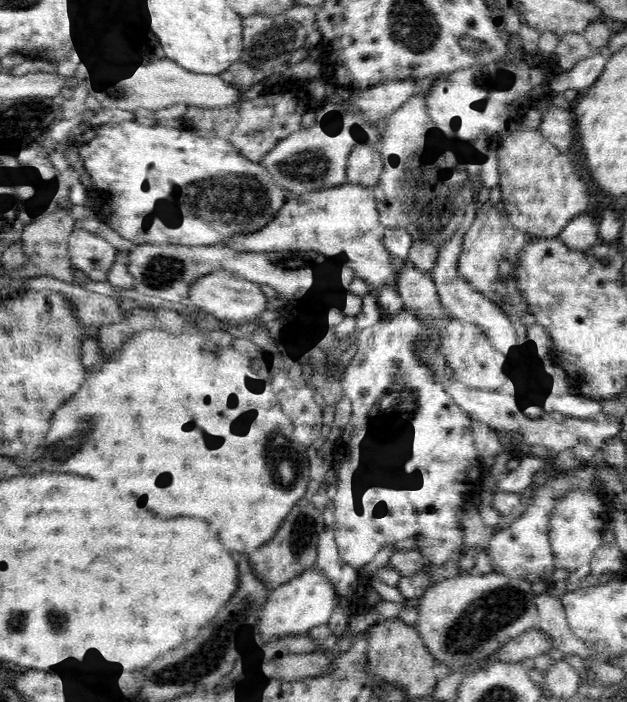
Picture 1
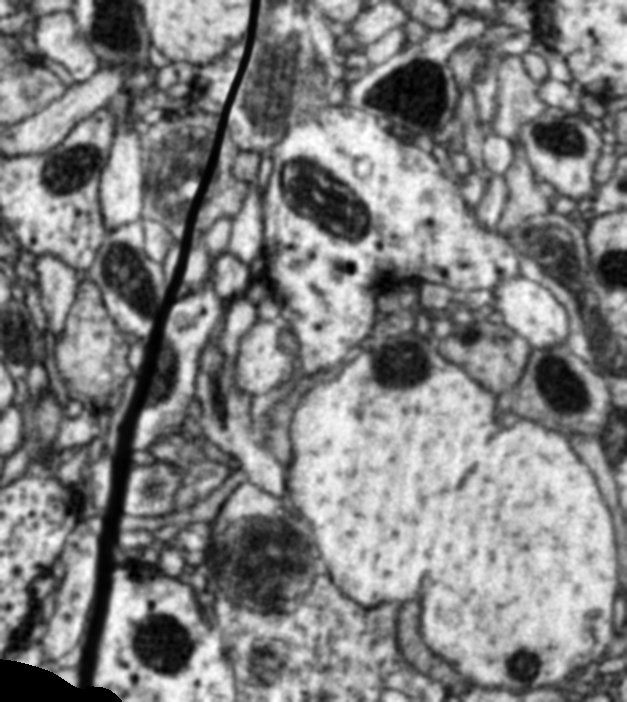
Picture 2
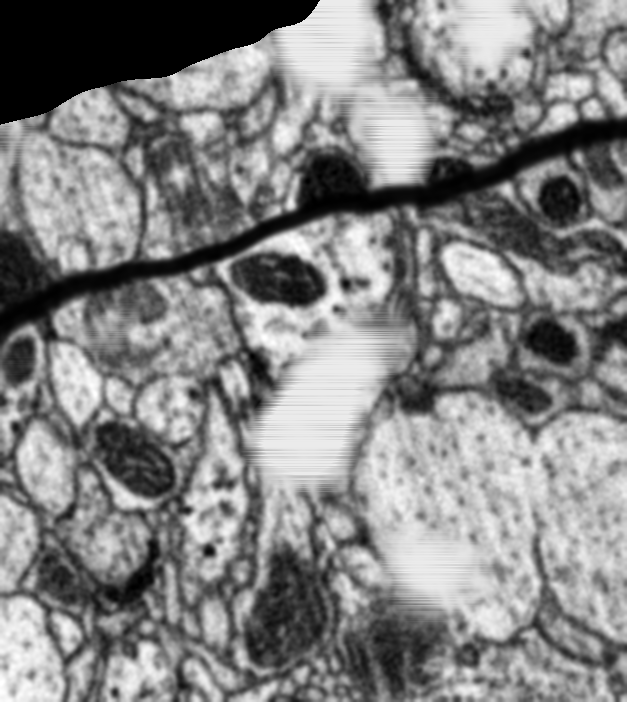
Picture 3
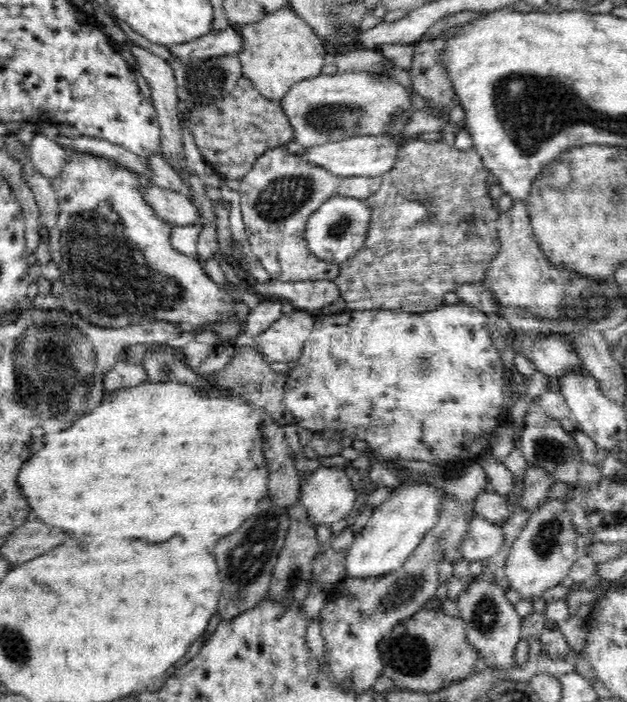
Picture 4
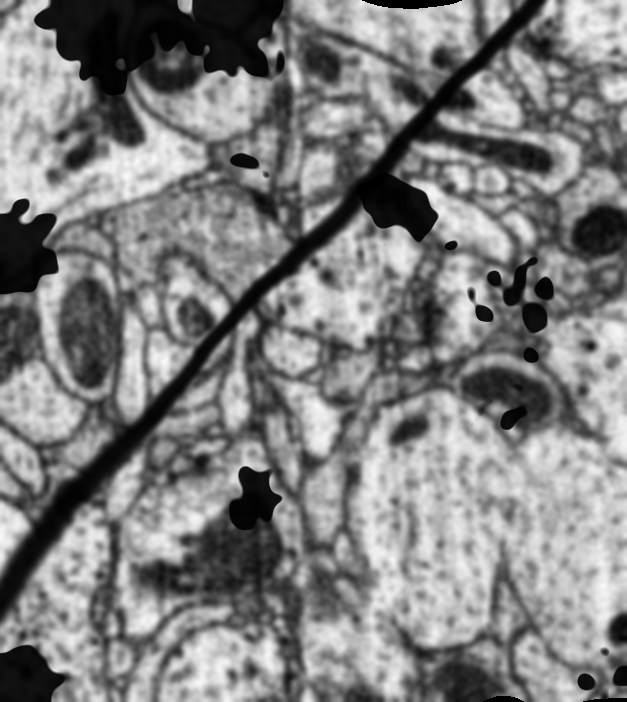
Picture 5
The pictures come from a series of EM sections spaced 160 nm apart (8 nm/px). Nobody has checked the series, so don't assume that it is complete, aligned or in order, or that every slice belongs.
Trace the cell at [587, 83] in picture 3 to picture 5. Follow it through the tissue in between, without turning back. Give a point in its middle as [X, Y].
[617, 88]

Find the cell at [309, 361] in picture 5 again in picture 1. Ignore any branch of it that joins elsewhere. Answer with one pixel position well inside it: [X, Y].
[228, 296]

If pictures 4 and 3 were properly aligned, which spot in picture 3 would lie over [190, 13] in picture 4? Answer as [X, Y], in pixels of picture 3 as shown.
[16, 632]

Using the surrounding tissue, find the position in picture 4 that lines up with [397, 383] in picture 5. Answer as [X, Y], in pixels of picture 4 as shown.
[270, 436]

